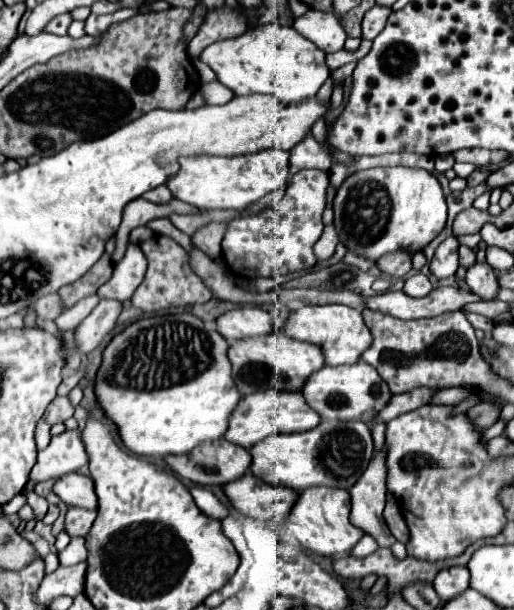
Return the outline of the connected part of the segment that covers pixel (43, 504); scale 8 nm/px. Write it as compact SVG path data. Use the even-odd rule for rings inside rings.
M34 490L25 492L24 494L26 496L27 504L34 512L35 518L37 520L42 520L48 511L48 501L44 497L36 494Z

